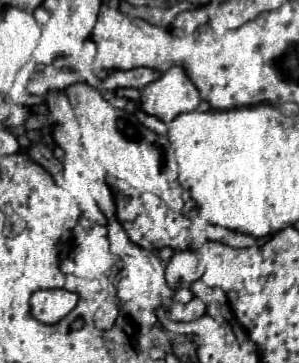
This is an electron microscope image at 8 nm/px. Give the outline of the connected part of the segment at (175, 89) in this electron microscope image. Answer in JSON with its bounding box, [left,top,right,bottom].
[141,68,199,122]

